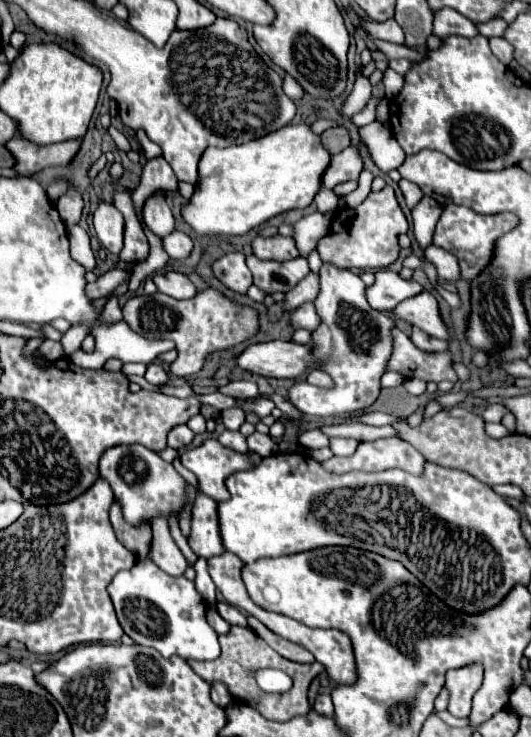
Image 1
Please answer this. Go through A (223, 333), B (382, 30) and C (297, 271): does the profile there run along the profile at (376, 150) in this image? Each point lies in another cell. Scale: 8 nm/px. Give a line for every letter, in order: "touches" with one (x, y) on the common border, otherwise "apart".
A: apart
B: apart
C: apart

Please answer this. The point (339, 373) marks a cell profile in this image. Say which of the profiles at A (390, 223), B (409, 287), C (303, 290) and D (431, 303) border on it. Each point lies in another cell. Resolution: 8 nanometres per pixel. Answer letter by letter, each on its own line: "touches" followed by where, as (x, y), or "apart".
A: touches (340, 269)
B: touches (371, 306)
C: touches (317, 288)
D: touches (395, 317)

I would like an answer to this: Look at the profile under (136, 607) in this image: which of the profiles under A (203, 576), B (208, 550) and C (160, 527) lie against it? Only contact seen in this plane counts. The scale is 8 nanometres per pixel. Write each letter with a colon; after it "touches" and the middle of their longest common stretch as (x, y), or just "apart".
A: touches (200, 594)
B: apart
C: touches (163, 570)

